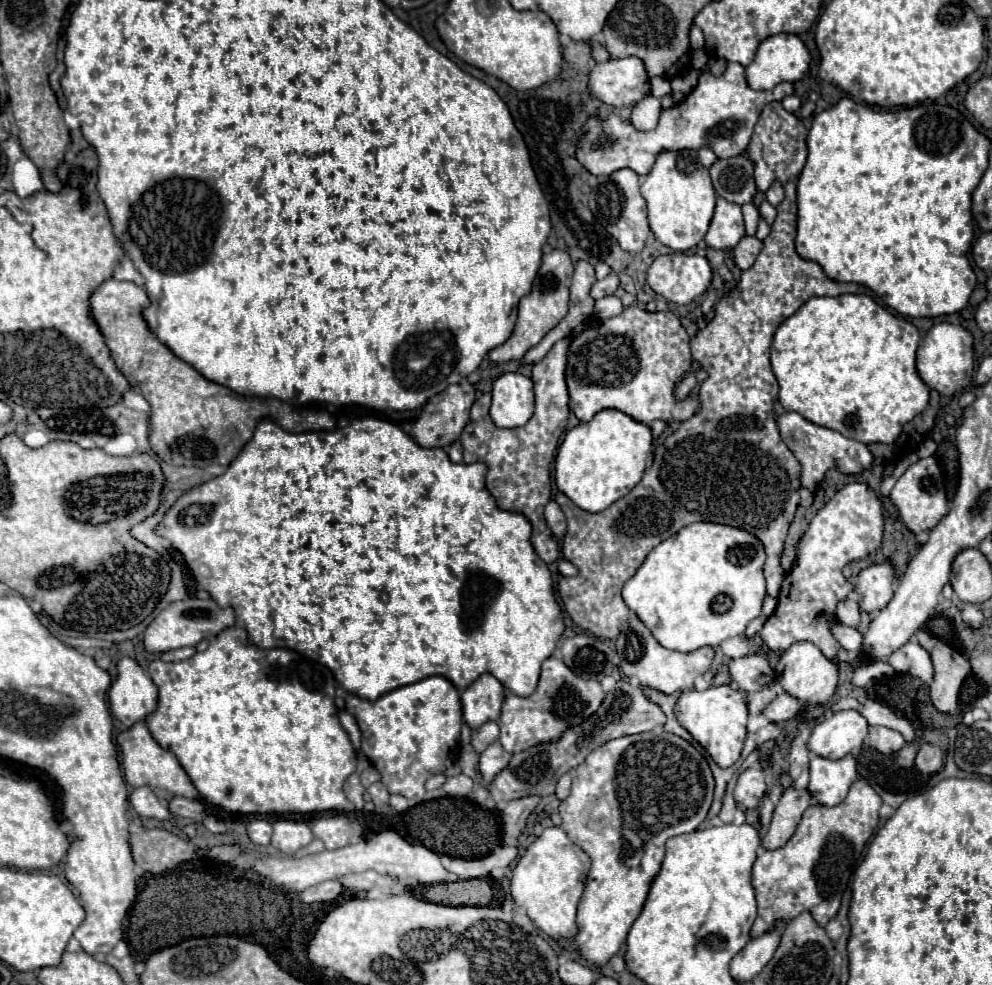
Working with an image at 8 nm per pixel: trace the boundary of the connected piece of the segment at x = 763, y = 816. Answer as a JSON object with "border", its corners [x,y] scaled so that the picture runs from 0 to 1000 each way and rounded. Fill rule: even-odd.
{"border":[[[774,803],[772,809],[770,809],[770,813],[766,817],[766,836],[771,842],[776,837],[780,820],[781,817],[776,813],[776,803]]]}

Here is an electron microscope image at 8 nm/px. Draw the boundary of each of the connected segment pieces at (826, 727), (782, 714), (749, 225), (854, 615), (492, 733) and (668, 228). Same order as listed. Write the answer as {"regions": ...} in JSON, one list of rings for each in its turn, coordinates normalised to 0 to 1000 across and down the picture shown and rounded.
{"regions":[[[[845,722],[825,732],[819,740],[815,760],[833,771],[849,771],[871,754],[875,734],[865,722]]],[[[786,702],[786,706],[782,706],[782,710],[774,718],[770,718],[768,726],[778,734],[786,734],[786,732],[800,730],[808,722],[808,718],[810,718],[808,712],[800,710],[792,702]]],[[[752,206],[748,208],[748,216],[750,216],[750,226],[752,226],[752,237],[760,239],[762,237],[762,226],[764,226],[764,210],[760,206]]],[[[853,608],[853,610],[845,612],[843,624],[845,624],[845,630],[851,632],[851,635],[863,637],[867,632],[867,616],[861,608]]],[[[492,732],[486,738],[476,742],[476,758],[486,764],[494,754],[498,754],[502,750],[502,734],[500,732]]],[[[702,153],[665,155],[659,172],[647,186],[647,200],[653,208],[655,232],[667,249],[679,255],[694,255],[710,243],[720,216],[722,196],[714,172],[706,165]]]]}

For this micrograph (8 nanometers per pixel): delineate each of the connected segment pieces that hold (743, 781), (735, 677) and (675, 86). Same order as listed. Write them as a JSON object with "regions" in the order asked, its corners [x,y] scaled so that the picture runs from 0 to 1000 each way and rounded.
{"regions":[[[[756,779],[750,785],[746,785],[740,801],[740,811],[744,817],[748,817],[750,821],[762,821],[770,805],[772,805],[772,793],[766,779]]],[[[762,663],[750,665],[746,669],[738,669],[734,679],[736,679],[736,689],[742,693],[742,697],[748,702],[754,702],[754,704],[768,699],[782,685],[776,679],[774,671]]],[[[698,71],[690,76],[678,78],[677,81],[675,81],[677,95],[688,93],[691,96],[694,96],[694,94],[696,94],[703,86],[704,78],[705,75],[701,71]]]]}

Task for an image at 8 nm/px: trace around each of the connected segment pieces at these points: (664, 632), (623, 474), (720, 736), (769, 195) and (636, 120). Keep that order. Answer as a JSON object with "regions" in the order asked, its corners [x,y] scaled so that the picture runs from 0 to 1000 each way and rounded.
{"regions":[[[[698,531],[653,561],[645,578],[629,592],[627,608],[633,618],[657,641],[667,657],[685,663],[702,661],[712,655],[724,657],[736,647],[750,645],[752,635],[766,624],[768,610],[772,606],[772,592],[768,584],[770,570],[770,555],[760,543],[724,531]]],[[[609,415],[597,427],[585,429],[569,442],[558,468],[560,494],[587,519],[603,521],[641,494],[649,482],[657,454],[655,434],[627,417]]],[[[734,695],[716,697],[712,702],[694,702],[685,706],[679,724],[683,734],[712,760],[712,764],[720,771],[724,779],[732,781],[744,773],[752,750],[752,730],[754,730],[754,718],[746,702]]],[[[780,184],[780,186],[778,186],[778,190],[772,194],[772,202],[774,202],[780,210],[790,202],[790,192],[788,192],[786,184]]],[[[651,96],[649,101],[645,101],[645,105],[641,105],[637,109],[637,117],[635,117],[635,125],[645,131],[645,133],[653,133],[659,131],[663,127],[663,119],[665,119],[667,107],[665,101]]]]}

